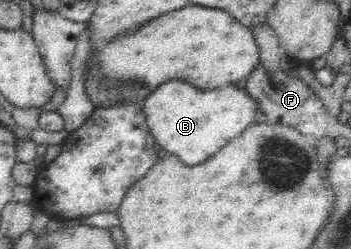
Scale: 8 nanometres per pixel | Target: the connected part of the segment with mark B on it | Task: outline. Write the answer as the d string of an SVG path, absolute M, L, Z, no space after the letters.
M169 80L151 96L147 96L142 111L155 143L169 155L177 155L185 166L195 166L211 158L215 152L249 128L257 114L257 103L241 85L221 86L208 91L181 82Z

